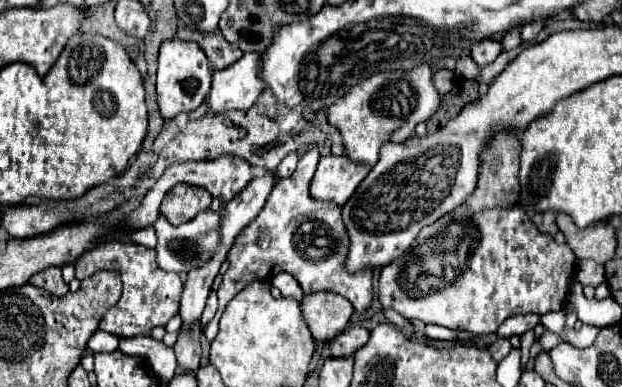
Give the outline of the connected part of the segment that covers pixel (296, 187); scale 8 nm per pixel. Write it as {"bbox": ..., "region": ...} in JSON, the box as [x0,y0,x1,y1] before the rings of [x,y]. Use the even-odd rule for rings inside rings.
{"bbox":[203,144,373,342],"region":[[[313,144],[313,148],[299,158],[297,170],[289,178],[277,182],[261,214],[253,222],[249,222],[249,226],[245,226],[237,236],[233,248],[229,250],[229,268],[223,274],[221,286],[217,290],[219,310],[203,328],[203,334],[209,342],[213,342],[213,338],[217,336],[223,310],[233,300],[233,296],[239,294],[249,282],[269,280],[279,272],[291,274],[299,282],[303,294],[329,290],[345,296],[355,306],[357,314],[363,314],[371,308],[373,272],[361,270],[361,274],[349,274],[349,270],[345,270],[349,236],[345,234],[345,224],[341,222],[341,206],[337,206],[335,202],[313,200],[309,194],[309,184],[319,158],[319,148],[317,144]]]}

